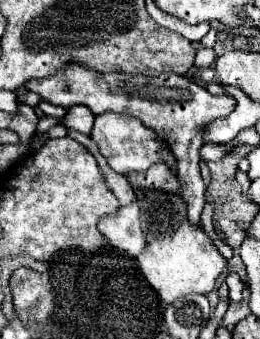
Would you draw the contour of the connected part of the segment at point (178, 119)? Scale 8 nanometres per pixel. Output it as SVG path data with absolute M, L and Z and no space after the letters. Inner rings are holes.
M69 65L63 73L45 77L45 79L31 79L27 81L29 89L39 93L45 101L53 105L61 105L65 109L73 105L87 105L93 115L113 111L113 113L129 113L141 119L143 125L155 129L157 133L165 131L169 147L175 151L177 157L177 175L185 183L181 197L187 203L189 219L199 223L199 215L207 203L205 199L205 183L199 173L199 151L203 147L203 131L215 119L227 117L237 101L231 95L211 95L205 87L185 79L183 75L163 73L159 77L147 79L139 75L125 75L125 73L97 73L93 69L83 69L81 65Z

